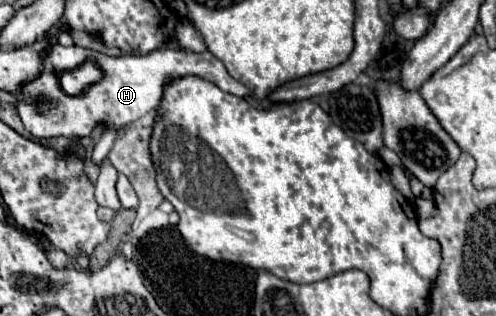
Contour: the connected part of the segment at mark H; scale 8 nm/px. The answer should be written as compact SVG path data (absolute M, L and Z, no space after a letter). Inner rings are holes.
M52 45L44 59L42 75L36 81L30 81L28 85L24 85L24 89L16 95L20 101L18 113L20 113L20 119L24 121L24 127L38 139L58 137L58 135L80 139L80 137L88 137L96 125L104 125L104 127L114 125L114 127L122 129L126 125L140 121L144 115L154 113L164 97L164 87L168 83L188 77L188 75L208 79L208 81L216 83L222 91L238 95L238 97L250 95L250 91L244 85L240 85L240 81L236 81L226 71L222 61L218 57L214 57L210 51L194 53L194 51L186 51L178 45L170 45L170 47L162 47L162 49L156 49L146 55L126 55L124 53L120 57L108 57L98 51L82 49L76 45L72 45L72 47ZM90 57L96 59L98 67L104 71L104 77L98 83L90 85L80 97L66 95L60 89L58 75L62 71L80 67Z

